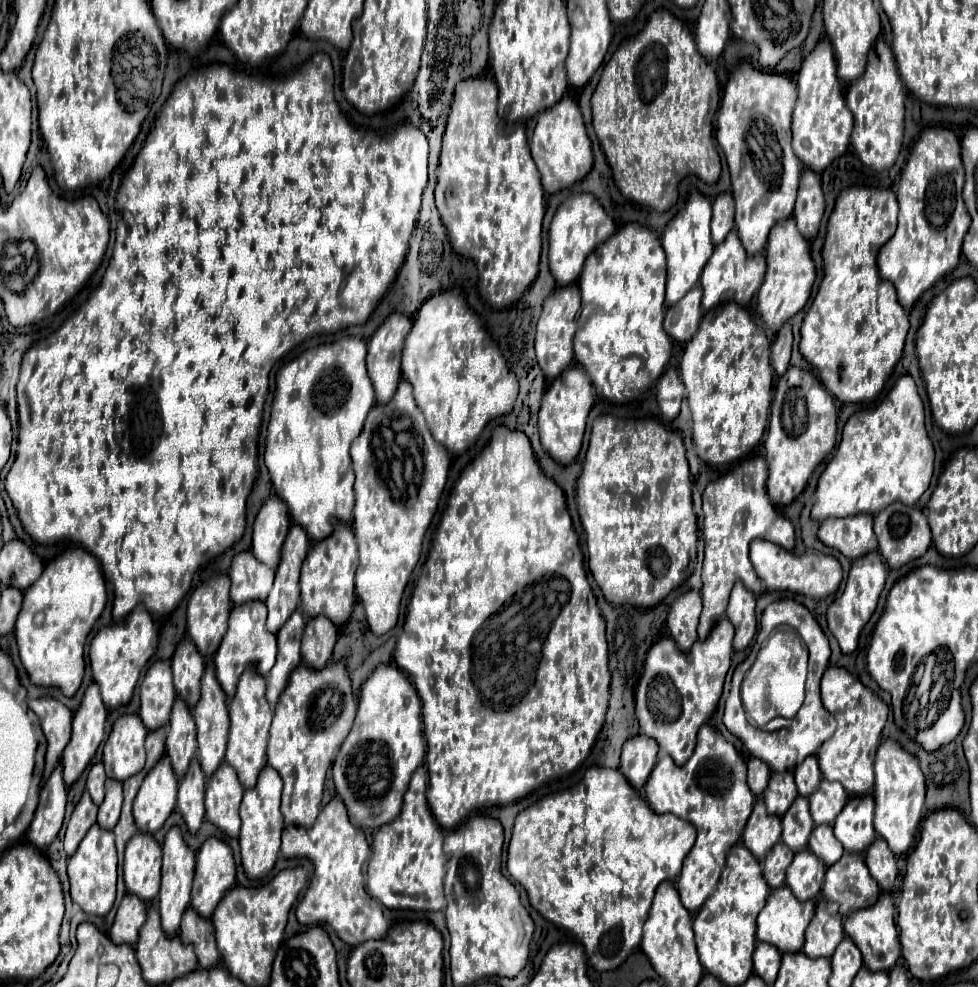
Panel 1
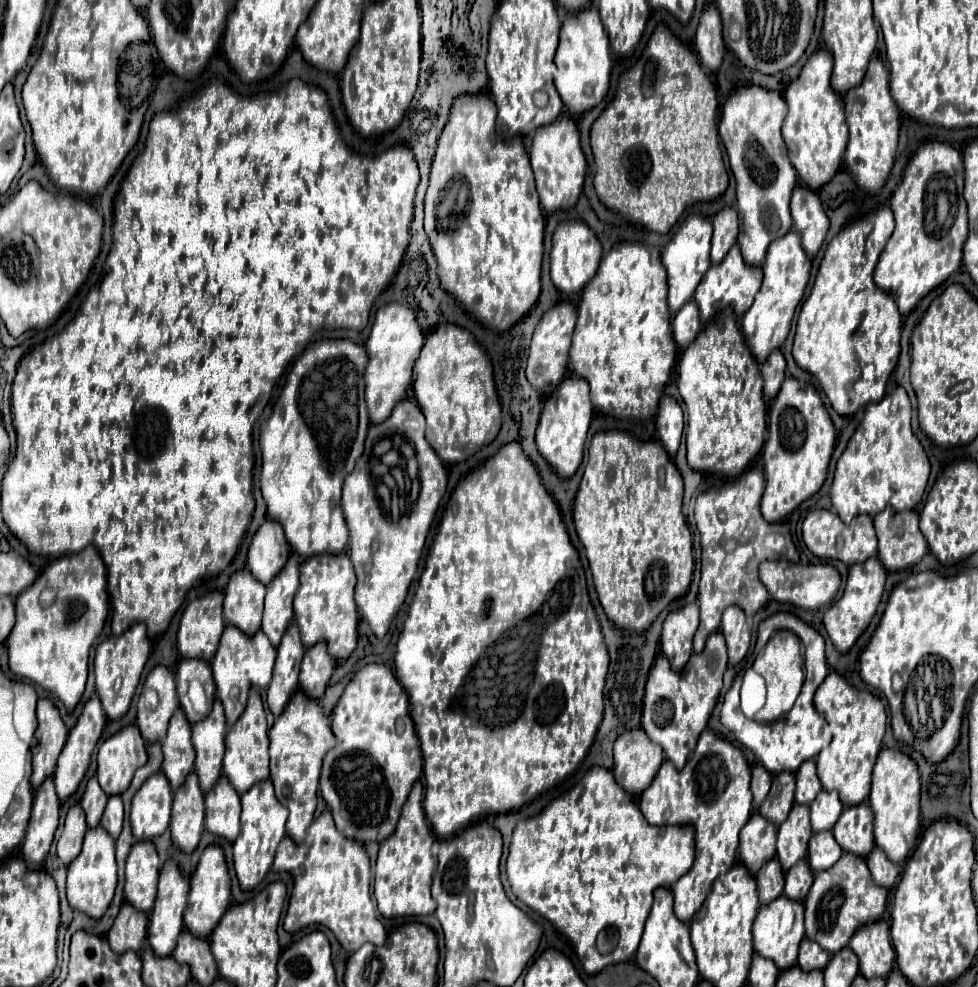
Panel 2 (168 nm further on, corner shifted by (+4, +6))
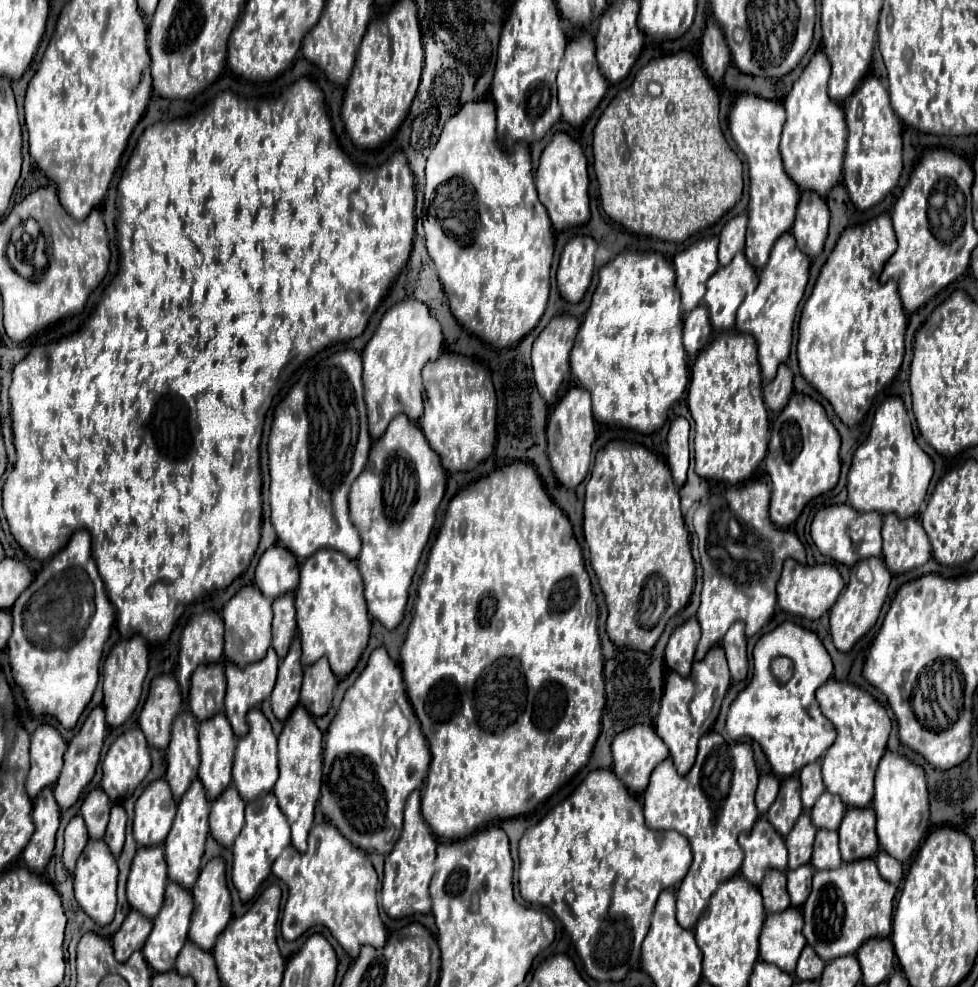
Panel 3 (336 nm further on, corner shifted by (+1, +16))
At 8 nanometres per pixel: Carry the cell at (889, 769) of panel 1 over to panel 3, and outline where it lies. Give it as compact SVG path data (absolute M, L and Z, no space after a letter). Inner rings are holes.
M887 750L875 776L873 810L877 814L877 836L881 848L889 856L895 856L895 860L907 862L917 852L929 830L929 792L923 768L909 762L905 756Z

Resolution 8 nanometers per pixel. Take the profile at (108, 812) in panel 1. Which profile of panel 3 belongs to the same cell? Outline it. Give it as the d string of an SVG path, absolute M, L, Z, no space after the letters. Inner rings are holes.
M113 804L111 808L111 820L107 826L107 832L103 836L103 842L107 844L109 852L119 858L123 844L125 844L125 824L127 824L127 814L121 804Z

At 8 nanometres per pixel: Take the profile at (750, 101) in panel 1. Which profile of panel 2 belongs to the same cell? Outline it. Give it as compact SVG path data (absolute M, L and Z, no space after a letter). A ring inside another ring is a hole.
M746 86L724 102L720 114L718 134L736 178L736 210L740 218L738 244L744 260L752 266L762 266L768 246L792 228L790 196L798 178L780 134L786 112L788 104L778 90Z

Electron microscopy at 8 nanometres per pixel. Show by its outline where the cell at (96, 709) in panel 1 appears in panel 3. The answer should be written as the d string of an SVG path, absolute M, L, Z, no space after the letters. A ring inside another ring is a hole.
M97 706L87 716L87 720L83 722L81 730L75 734L75 738L69 742L69 748L65 752L65 766L61 770L59 780L53 784L53 794L55 794L55 800L57 800L59 808L63 808L63 810L71 808L81 798L81 794L89 786L89 782L93 780L95 770L97 770L97 762L99 762L99 756L101 756L103 740L105 740L105 730L107 730L105 710L103 710L103 706Z

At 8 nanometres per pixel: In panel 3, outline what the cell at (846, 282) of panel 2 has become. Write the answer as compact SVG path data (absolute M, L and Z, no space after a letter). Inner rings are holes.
M889 214L847 228L803 308L797 344L801 374L849 428L869 414L877 394L893 382L903 362L907 314L901 306L897 284L879 282L883 266L895 248L897 240Z

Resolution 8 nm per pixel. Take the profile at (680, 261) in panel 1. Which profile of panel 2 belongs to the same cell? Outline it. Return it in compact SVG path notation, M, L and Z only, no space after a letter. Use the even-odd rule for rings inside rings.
M690 214L682 222L680 230L674 234L670 244L666 244L666 248L662 250L662 262L668 272L668 306L672 314L676 314L684 302L692 300L698 282L702 280L704 272L712 264L710 262L710 236L712 236L712 222L702 214Z

